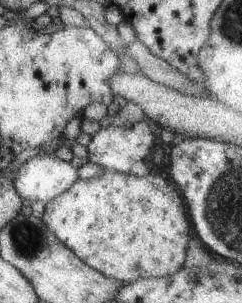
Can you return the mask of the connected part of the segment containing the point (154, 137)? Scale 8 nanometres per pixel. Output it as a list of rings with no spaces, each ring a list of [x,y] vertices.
[[[148,118],[132,123],[132,127],[113,126],[100,127],[96,133],[92,133],[91,143],[88,145],[89,158],[87,161],[97,163],[107,171],[128,173],[134,162],[144,160],[149,154],[153,154],[155,146],[161,143],[158,128]]]

